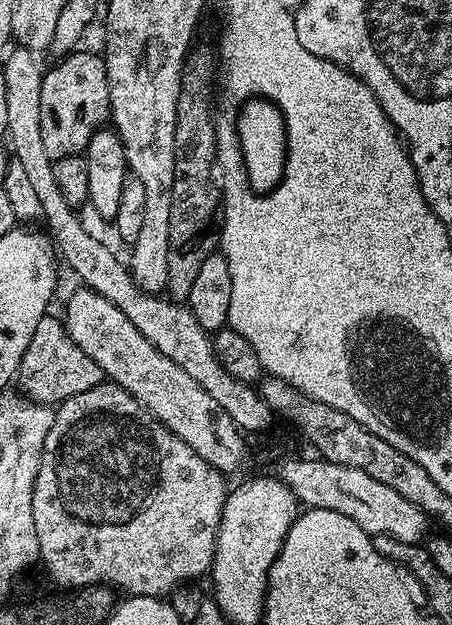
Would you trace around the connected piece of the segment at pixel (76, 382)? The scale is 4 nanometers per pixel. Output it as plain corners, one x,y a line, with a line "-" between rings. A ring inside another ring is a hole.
53,316
40,320
36,332
32,332
32,344
28,344
28,352
24,352
22,362
18,366
16,382
21,393
34,402
53,407
72,396
80,396
80,392
88,392
88,388
96,388
104,381
100,364
88,356
88,352
80,352
77,344
71,340
65,325

